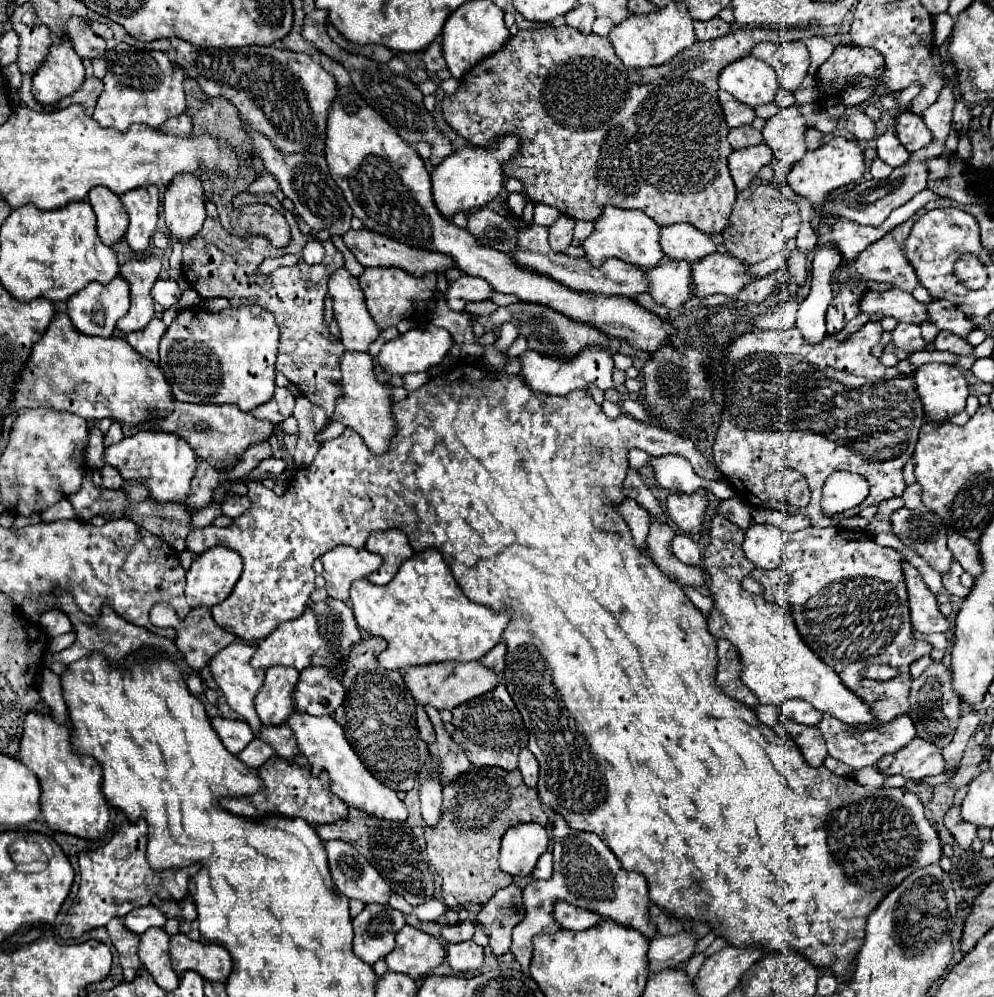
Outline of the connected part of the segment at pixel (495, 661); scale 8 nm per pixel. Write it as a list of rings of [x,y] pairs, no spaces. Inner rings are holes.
[[[498,643],[490,653],[486,653],[480,661],[490,667],[494,673],[502,673],[504,671],[504,659],[506,659],[506,645]]]

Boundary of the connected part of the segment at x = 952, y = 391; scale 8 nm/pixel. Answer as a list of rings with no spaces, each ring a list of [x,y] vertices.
[[[928,363],[914,373],[918,395],[924,405],[926,421],[944,423],[952,415],[962,413],[970,395],[968,381],[954,365]]]

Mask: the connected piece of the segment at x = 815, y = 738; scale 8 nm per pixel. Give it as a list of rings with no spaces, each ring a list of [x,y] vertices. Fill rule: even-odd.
[[[784,721],[784,723],[778,723],[778,725],[782,725],[784,733],[788,733],[796,741],[796,745],[800,747],[808,765],[812,765],[812,767],[822,765],[822,761],[828,757],[828,749],[826,749],[824,737],[822,737],[818,727],[800,725],[800,723],[794,723],[794,721]]]

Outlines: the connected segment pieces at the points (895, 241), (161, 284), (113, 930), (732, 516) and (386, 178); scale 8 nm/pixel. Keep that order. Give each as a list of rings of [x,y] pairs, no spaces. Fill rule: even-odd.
[[[936,199],[936,201],[930,201],[928,205],[924,205],[920,211],[916,211],[916,215],[914,215],[912,219],[908,219],[906,223],[898,225],[896,229],[892,229],[892,231],[890,231],[886,237],[882,237],[880,241],[876,241],[876,243],[872,243],[870,247],[866,247],[866,249],[858,255],[858,259],[854,261],[856,273],[858,273],[864,281],[876,281],[876,283],[886,281],[886,283],[894,283],[894,285],[896,285],[898,289],[902,289],[902,291],[914,291],[914,289],[920,285],[920,281],[918,281],[914,269],[912,269],[910,261],[908,261],[906,255],[902,253],[902,243],[906,241],[908,231],[910,231],[912,225],[918,221],[918,217],[922,217],[926,211],[932,211],[932,209],[938,209],[938,207],[954,207],[954,205],[956,205],[956,203],[950,201],[950,199]]]
[[[158,279],[152,289],[152,297],[156,303],[160,303],[164,309],[168,309],[178,303],[178,299],[182,297],[182,291],[174,279]]]
[[[114,919],[110,921],[110,925],[106,925],[108,935],[120,955],[120,967],[124,973],[124,981],[132,981],[136,971],[140,969],[140,959],[138,959],[138,937],[130,931],[126,931],[126,927],[122,925],[122,919]]]
[[[740,497],[720,501],[718,503],[718,513],[722,513],[728,521],[738,525],[740,529],[748,529],[751,525],[751,506]]]
[[[334,101],[326,133],[326,161],[330,175],[342,189],[354,217],[362,219],[366,229],[402,241],[410,247],[450,255],[466,275],[486,279],[500,293],[514,293],[524,303],[552,307],[578,323],[592,323],[598,331],[624,339],[632,349],[656,353],[664,345],[670,345],[674,327],[656,313],[640,307],[634,299],[610,297],[602,293],[598,297],[592,293],[574,293],[572,289],[550,281],[550,277],[538,277],[538,273],[518,269],[518,265],[510,261],[510,253],[484,247],[468,231],[462,231],[454,223],[446,221],[432,201],[430,175],[420,155],[410,149],[410,145],[402,141],[402,137],[390,129],[390,125],[364,101]]]

